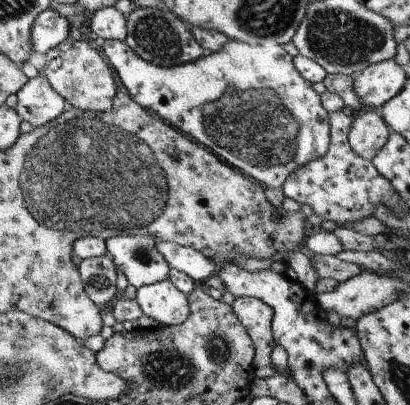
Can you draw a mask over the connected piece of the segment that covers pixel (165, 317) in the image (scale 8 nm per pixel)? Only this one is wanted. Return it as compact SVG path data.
M169 278L137 288L135 299L143 314L157 320L161 326L182 324L190 314L187 295Z

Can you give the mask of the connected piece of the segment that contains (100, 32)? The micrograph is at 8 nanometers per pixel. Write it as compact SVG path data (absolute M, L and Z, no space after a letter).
M105 6L94 11L90 20L90 30L98 36L108 39L125 40L127 35L127 20L114 6Z

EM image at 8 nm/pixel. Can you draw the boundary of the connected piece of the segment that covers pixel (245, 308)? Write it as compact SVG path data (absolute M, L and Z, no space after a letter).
M235 297L230 301L230 305L253 342L254 377L268 378L276 375L276 370L270 362L270 353L276 346L271 327L272 308L256 297Z

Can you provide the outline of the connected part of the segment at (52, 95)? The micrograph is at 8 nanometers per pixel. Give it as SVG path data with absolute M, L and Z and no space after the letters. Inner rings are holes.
M37 76L17 92L17 106L15 109L20 120L30 122L33 127L39 127L58 118L64 112L64 99L46 80Z

